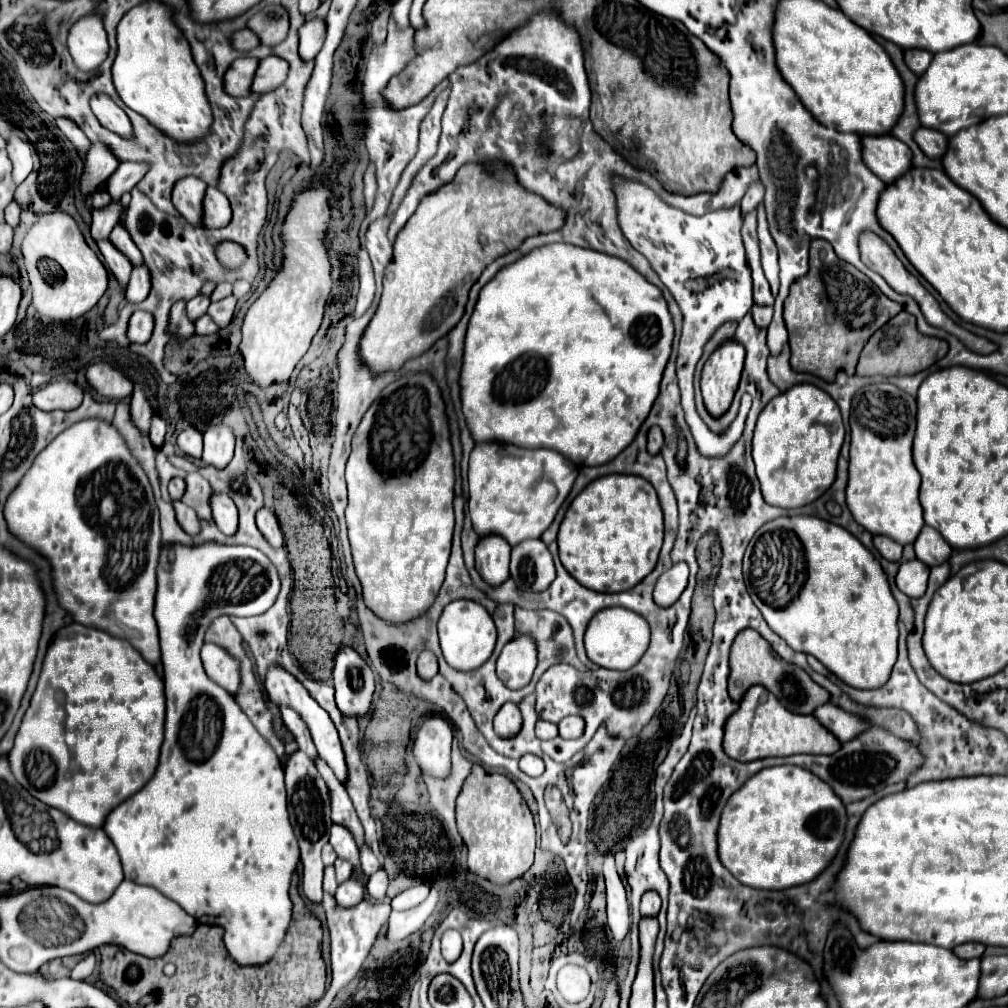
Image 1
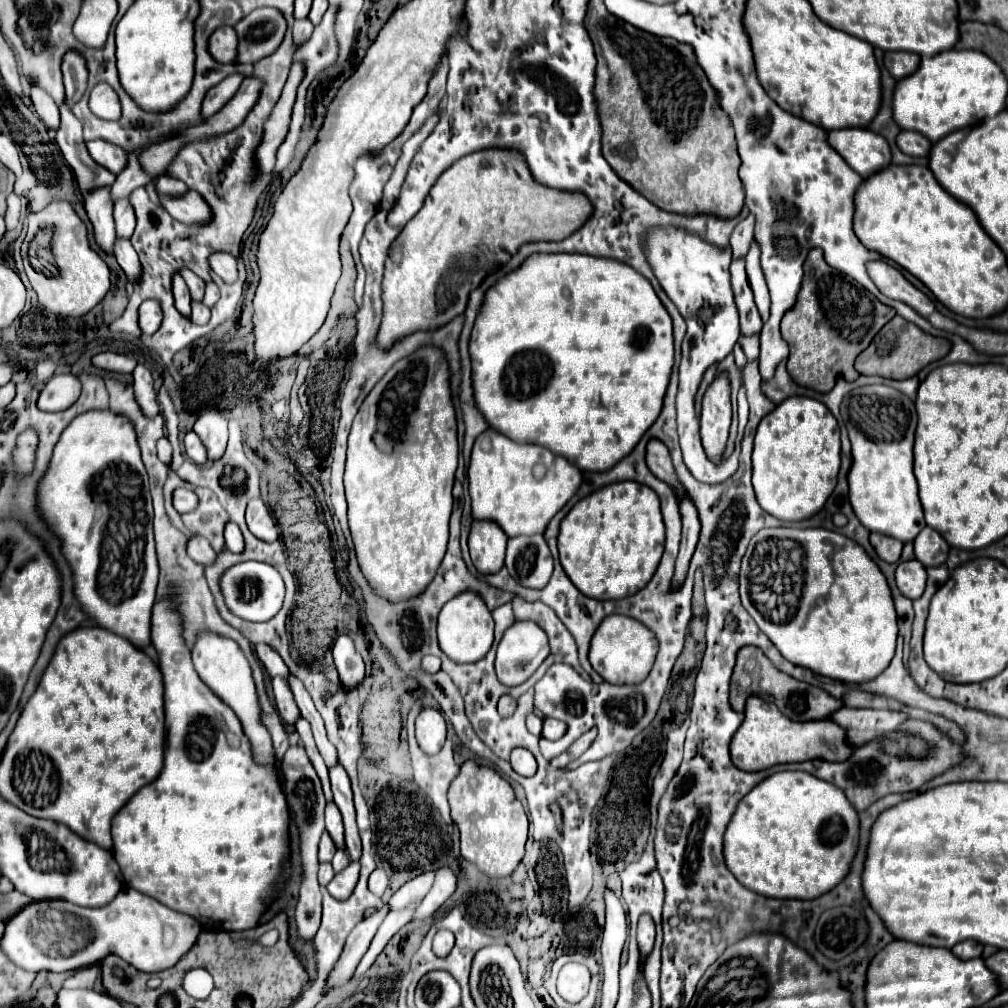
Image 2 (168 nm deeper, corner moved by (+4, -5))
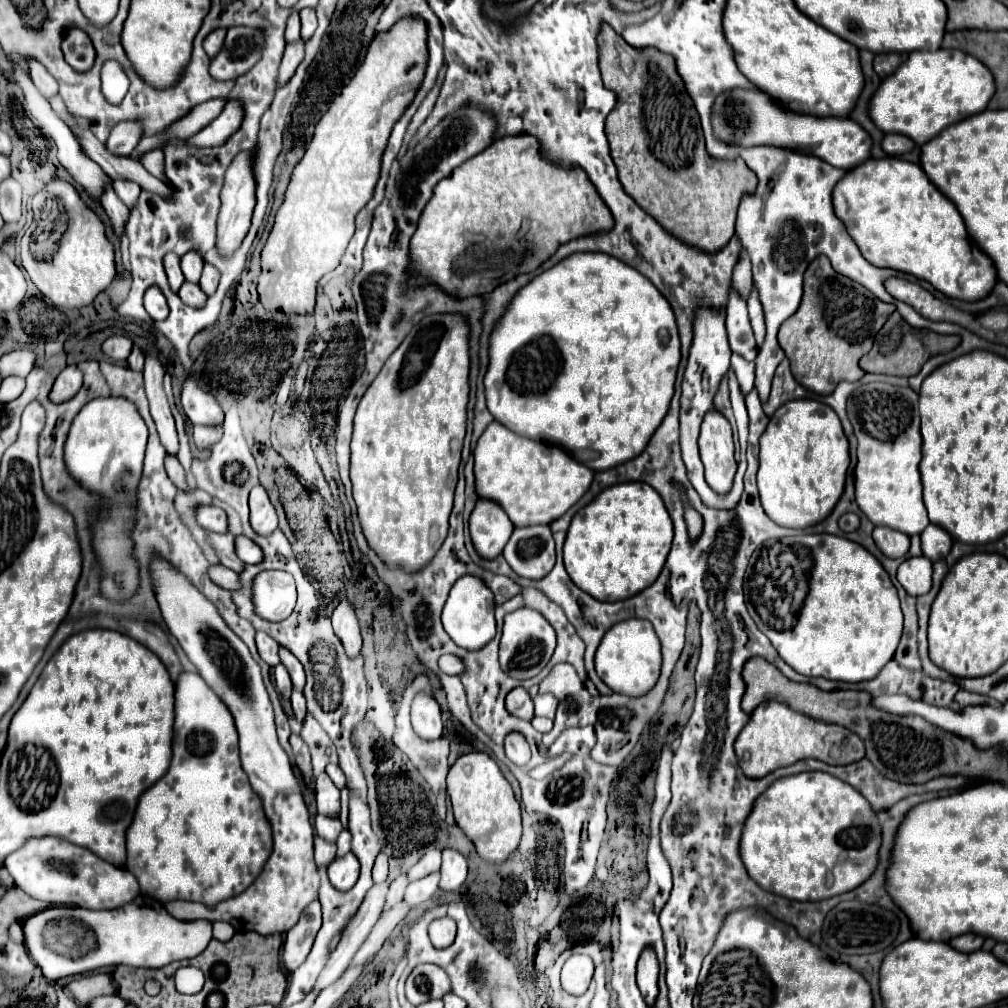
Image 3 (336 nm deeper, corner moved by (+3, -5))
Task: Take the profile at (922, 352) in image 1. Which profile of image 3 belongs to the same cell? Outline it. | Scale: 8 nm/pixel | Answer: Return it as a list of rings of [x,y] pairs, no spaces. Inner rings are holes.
[[[894,311],[892,317],[878,331],[872,351],[860,359],[860,367],[866,373],[886,373],[886,375],[910,377],[910,375],[916,375],[932,355],[938,355],[938,353],[952,349],[954,341],[958,341],[958,339],[948,337],[948,335],[938,335],[938,333],[932,333],[928,329],[922,329],[922,331],[910,329],[910,325],[900,317],[900,313]]]

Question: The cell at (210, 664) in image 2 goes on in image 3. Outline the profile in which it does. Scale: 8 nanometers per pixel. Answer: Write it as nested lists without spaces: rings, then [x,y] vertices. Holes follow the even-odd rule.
[[[156,555],[150,563],[150,575],[152,589],[168,631],[178,639],[180,647],[196,665],[206,685],[224,701],[234,717],[240,737],[242,769],[250,779],[252,791],[262,801],[262,809],[272,827],[274,841],[272,855],[268,857],[262,873],[244,893],[220,901],[216,907],[190,901],[168,901],[164,903],[164,909],[180,921],[226,921],[236,931],[256,931],[260,935],[288,933],[298,923],[308,903],[318,899],[320,875],[314,861],[314,829],[302,799],[302,783],[298,783],[292,763],[278,743],[274,711],[262,683],[260,665],[252,659],[242,639],[230,631],[224,619],[220,619],[220,613],[216,607],[212,607],[212,601],[206,599],[170,561]]]

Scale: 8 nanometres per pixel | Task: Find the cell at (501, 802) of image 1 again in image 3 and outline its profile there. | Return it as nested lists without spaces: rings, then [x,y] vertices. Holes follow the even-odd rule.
[[[466,753],[458,757],[448,773],[448,795],[456,823],[474,843],[478,855],[490,863],[502,863],[518,847],[522,835],[520,803],[498,763],[488,753]]]

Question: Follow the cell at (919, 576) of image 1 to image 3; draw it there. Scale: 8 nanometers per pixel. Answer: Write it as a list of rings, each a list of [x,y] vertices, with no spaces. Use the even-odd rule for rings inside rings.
[[[924,555],[906,559],[898,567],[898,581],[908,595],[926,595],[932,587],[932,561]]]

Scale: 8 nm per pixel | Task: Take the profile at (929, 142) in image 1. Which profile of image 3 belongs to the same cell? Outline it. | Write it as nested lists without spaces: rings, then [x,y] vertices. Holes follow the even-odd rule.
[[[884,135],[882,139],[882,151],[886,155],[900,155],[910,149],[914,149],[914,143],[904,135]]]

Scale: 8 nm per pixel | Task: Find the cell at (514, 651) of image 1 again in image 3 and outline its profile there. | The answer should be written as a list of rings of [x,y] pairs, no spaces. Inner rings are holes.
[[[520,607],[504,617],[504,629],[500,639],[500,665],[502,671],[516,679],[530,679],[538,675],[550,661],[556,647],[556,633],[542,613],[530,607]]]

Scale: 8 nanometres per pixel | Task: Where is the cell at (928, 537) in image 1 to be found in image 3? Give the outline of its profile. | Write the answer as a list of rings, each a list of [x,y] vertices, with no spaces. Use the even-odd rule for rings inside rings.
[[[928,525],[924,531],[922,531],[922,551],[924,555],[928,555],[928,559],[932,561],[938,561],[938,559],[944,559],[948,553],[950,553],[950,547],[952,547],[952,537],[948,535],[948,531],[944,531],[942,527],[938,525]]]

